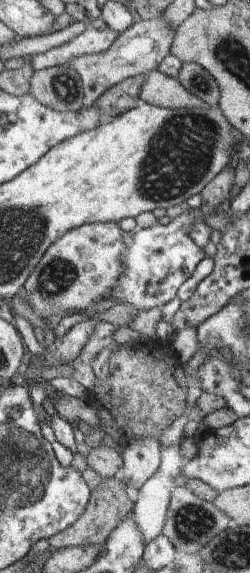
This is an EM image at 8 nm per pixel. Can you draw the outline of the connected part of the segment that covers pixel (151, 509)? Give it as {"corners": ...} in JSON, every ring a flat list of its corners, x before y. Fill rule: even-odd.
{"corners":[[188,421,183,427,183,434,180,440,176,443,161,447,161,467,157,470,157,474,151,478,151,481,147,482,147,485,143,486,143,489,135,494,136,502,133,514,136,517,139,529,143,532,145,543,151,543,156,537,162,535,163,528,166,525,172,494,176,490,175,478,184,474,183,466,186,465,183,463,183,455,180,454,181,451,183,451,183,446,191,443,194,440,194,436,199,437,200,440,202,435,204,436,205,434,209,434,209,432,213,432,212,429,207,427,205,432,198,435,196,430,197,423,194,421]]}

